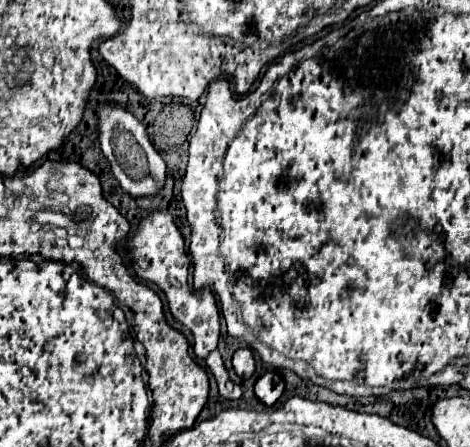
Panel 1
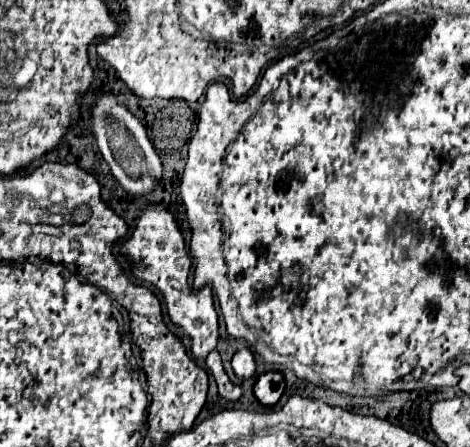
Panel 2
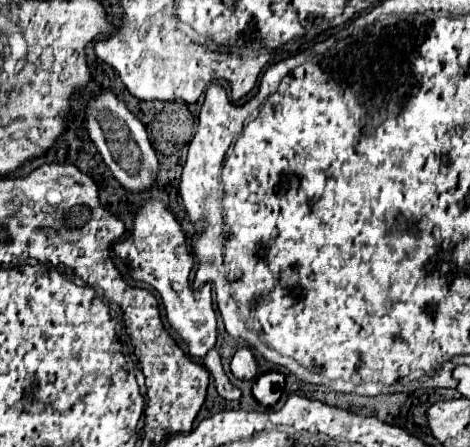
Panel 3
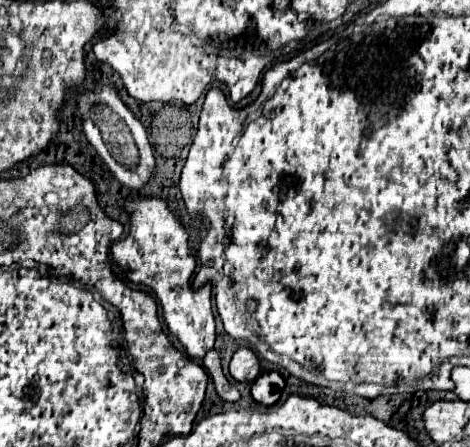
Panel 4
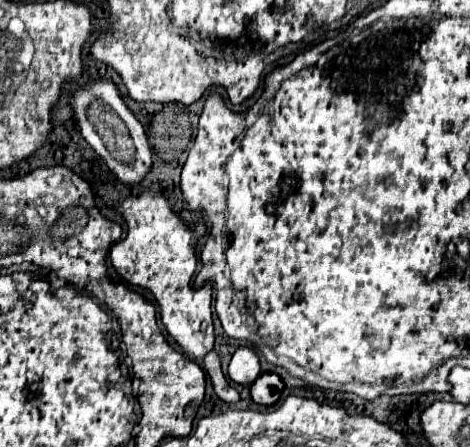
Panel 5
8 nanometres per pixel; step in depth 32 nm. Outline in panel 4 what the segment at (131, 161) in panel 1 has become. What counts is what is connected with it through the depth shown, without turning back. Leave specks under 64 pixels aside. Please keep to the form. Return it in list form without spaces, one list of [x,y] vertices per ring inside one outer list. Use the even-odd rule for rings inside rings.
[[[98,86],[94,92],[82,94],[78,98],[78,106],[88,142],[102,156],[116,180],[130,190],[140,190],[142,186],[146,186],[148,180],[154,176],[156,158],[142,122],[126,108],[126,104],[118,98],[116,90],[112,86]]]

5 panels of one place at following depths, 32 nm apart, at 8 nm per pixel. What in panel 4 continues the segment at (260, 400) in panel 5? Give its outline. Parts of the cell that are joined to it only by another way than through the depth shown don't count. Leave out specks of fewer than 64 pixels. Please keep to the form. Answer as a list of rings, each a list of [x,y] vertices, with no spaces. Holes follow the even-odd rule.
[[[264,372],[252,384],[252,398],[264,406],[278,402],[284,390],[284,378],[278,372]]]

